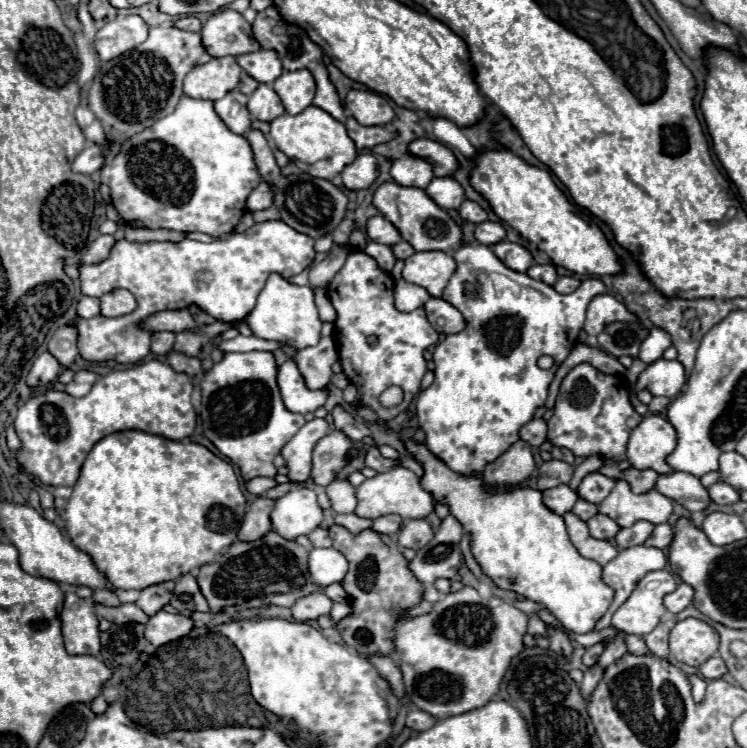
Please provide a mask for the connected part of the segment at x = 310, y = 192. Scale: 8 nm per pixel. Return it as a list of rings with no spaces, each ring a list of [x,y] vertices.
[[[248,130],[246,138],[252,146],[254,152],[254,162],[256,168],[260,172],[260,176],[272,184],[274,190],[274,202],[272,208],[254,212],[254,220],[256,222],[264,222],[264,220],[282,220],[288,226],[292,226],[298,232],[304,232],[312,238],[320,238],[328,232],[334,232],[336,226],[344,220],[346,214],[346,206],[348,206],[348,198],[330,182],[330,180],[322,180],[322,178],[314,178],[308,174],[298,174],[298,176],[282,176],[280,166],[274,160],[274,152],[268,146],[268,140],[264,138],[264,134],[260,130]]]

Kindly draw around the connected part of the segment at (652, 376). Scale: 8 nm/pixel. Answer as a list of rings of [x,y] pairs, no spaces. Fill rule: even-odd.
[[[656,360],[650,364],[638,378],[634,390],[650,390],[652,396],[668,396],[674,398],[686,382],[684,366],[678,360]]]

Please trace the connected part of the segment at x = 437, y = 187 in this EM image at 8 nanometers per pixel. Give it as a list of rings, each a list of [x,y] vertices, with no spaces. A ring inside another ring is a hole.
[[[446,176],[446,178],[434,178],[428,188],[426,188],[426,194],[444,210],[452,210],[452,208],[458,208],[462,202],[464,202],[464,188],[452,178],[452,176]]]

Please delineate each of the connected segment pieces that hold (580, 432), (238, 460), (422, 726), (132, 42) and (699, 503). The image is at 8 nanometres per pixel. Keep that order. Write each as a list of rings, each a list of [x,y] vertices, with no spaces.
[[[578,364],[562,380],[554,414],[548,420],[548,440],[554,446],[572,450],[574,456],[580,458],[602,456],[614,462],[626,460],[628,436],[642,420],[642,416],[632,408],[628,396],[630,390],[620,378],[602,374],[590,364]]]
[[[228,352],[200,382],[204,436],[240,468],[246,482],[256,476],[276,476],[274,458],[306,424],[302,414],[294,414],[282,404],[276,374],[278,366],[272,352]]]
[[[412,710],[410,714],[408,714],[408,718],[406,718],[406,726],[408,728],[412,728],[412,730],[418,730],[418,732],[422,732],[422,730],[428,730],[428,728],[432,728],[432,724],[436,722],[436,718],[434,716],[430,716],[428,712],[424,712],[424,710]]]
[[[118,16],[112,22],[106,22],[94,38],[96,52],[100,60],[108,62],[126,50],[136,48],[148,38],[148,26],[140,16]]]
[[[686,472],[662,474],[656,482],[656,490],[678,504],[682,504],[690,512],[702,512],[710,506],[708,490],[700,484],[700,480]]]

